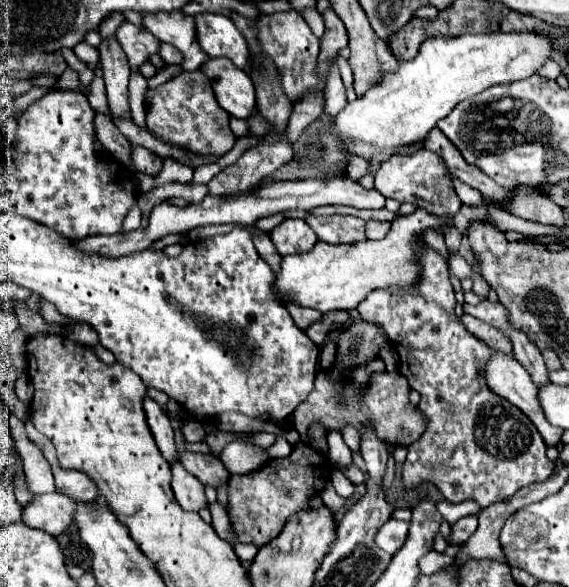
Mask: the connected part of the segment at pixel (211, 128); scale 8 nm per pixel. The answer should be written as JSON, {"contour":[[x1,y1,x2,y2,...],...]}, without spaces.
{"contour":[[182,71,178,77,166,81,164,85,148,89,146,103,148,129,154,135,168,139,196,155,222,157,236,143,236,137,228,127,228,115,222,111,222,107,218,107,210,81,206,79,206,75,200,75,200,71]]}

